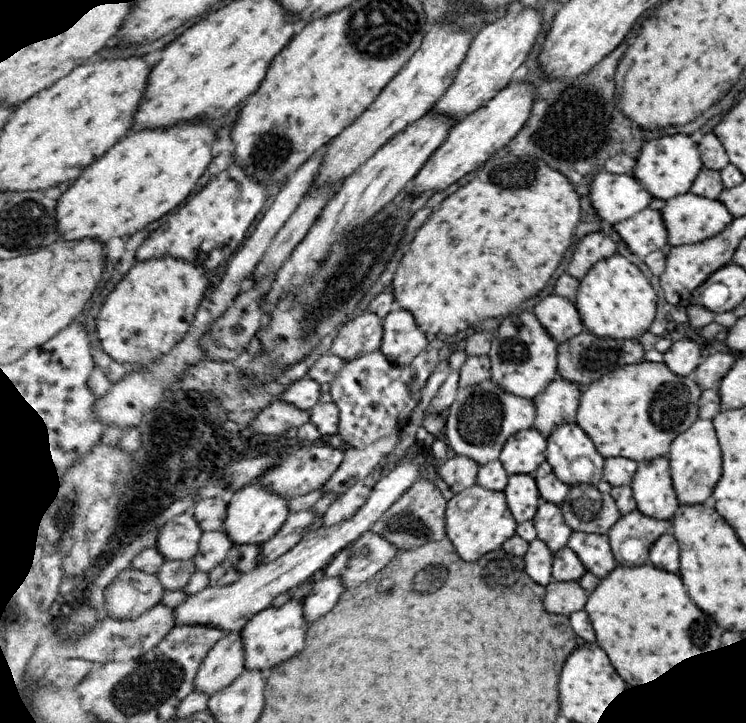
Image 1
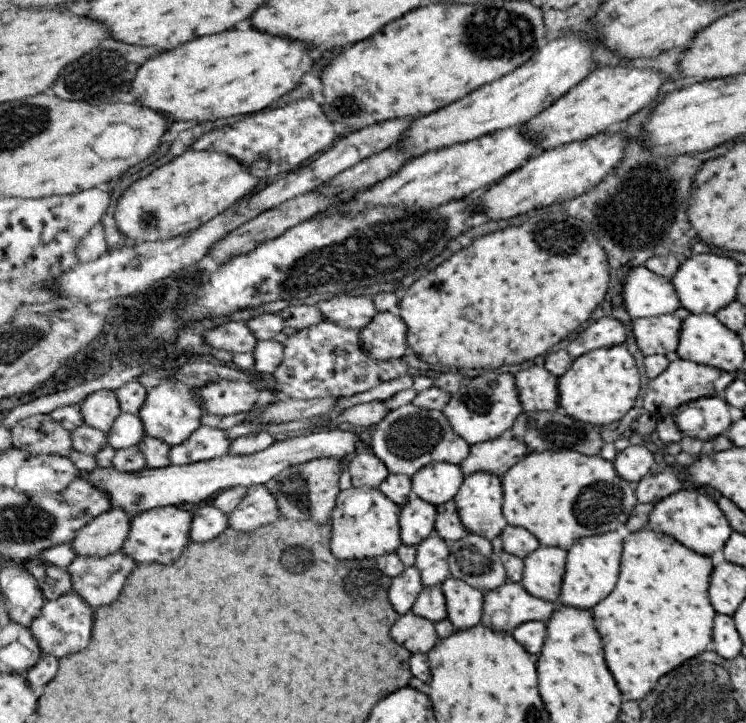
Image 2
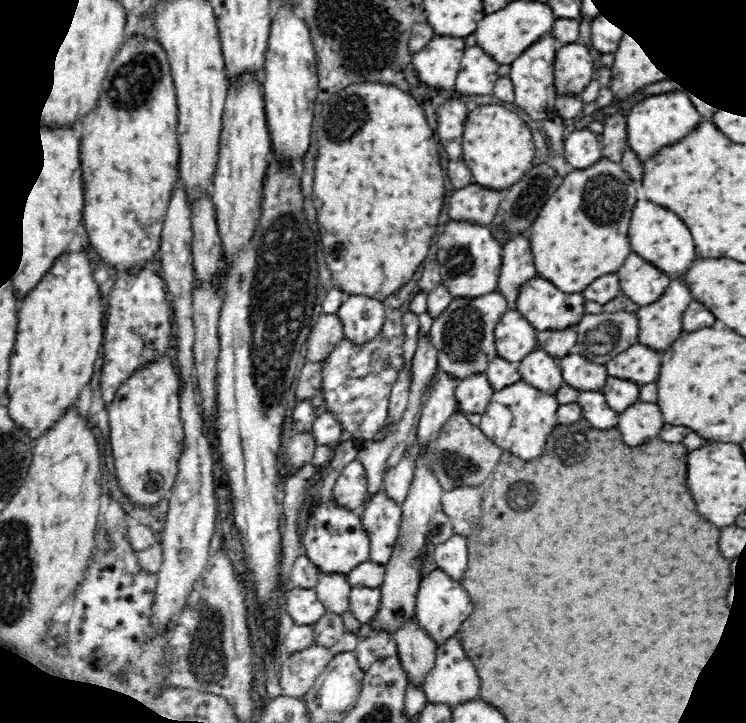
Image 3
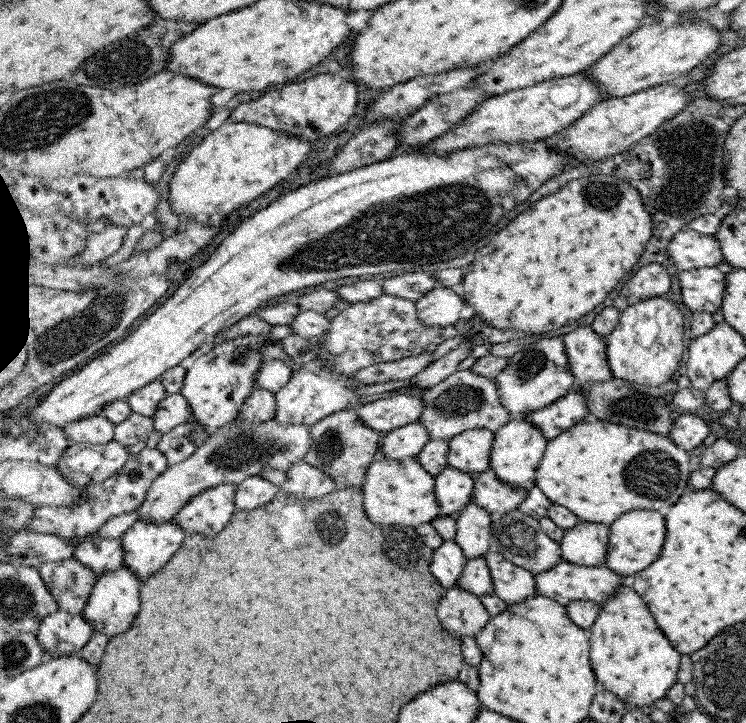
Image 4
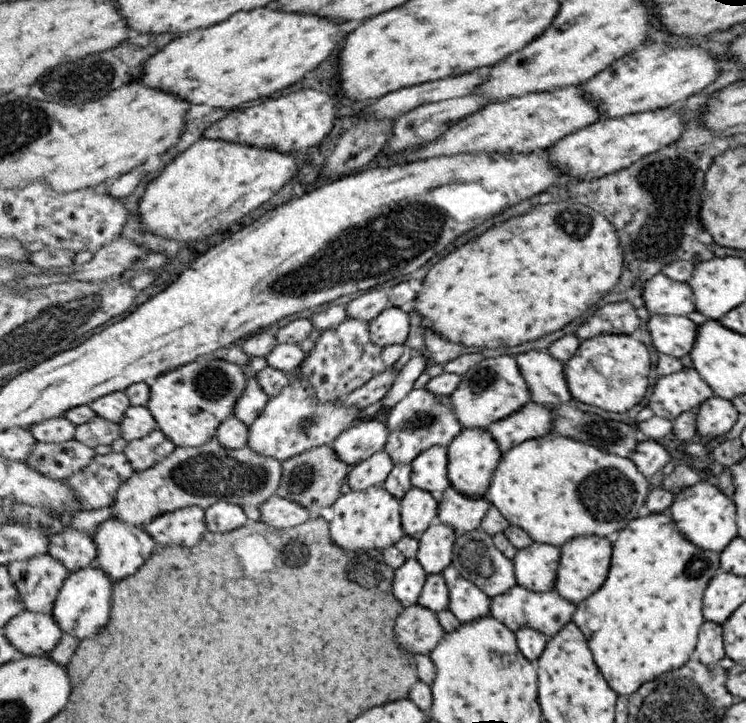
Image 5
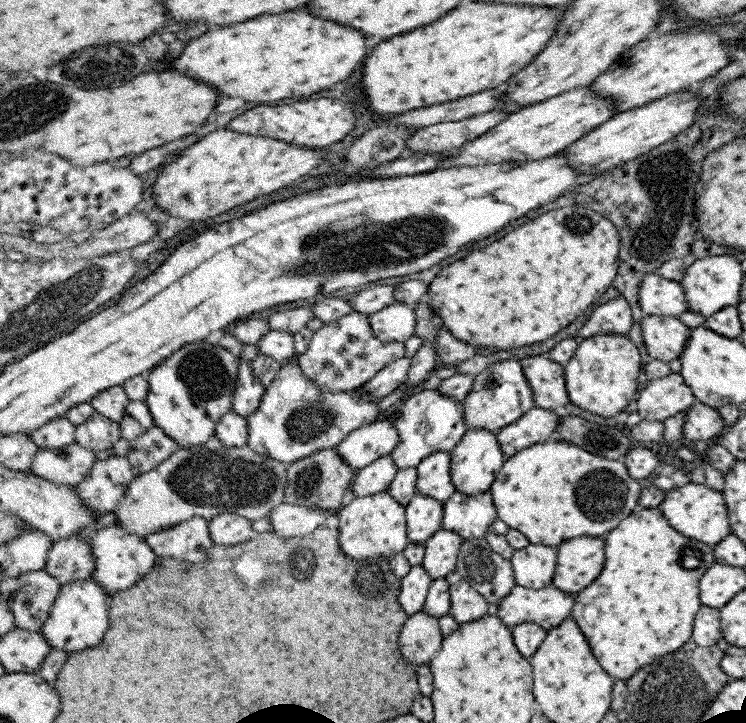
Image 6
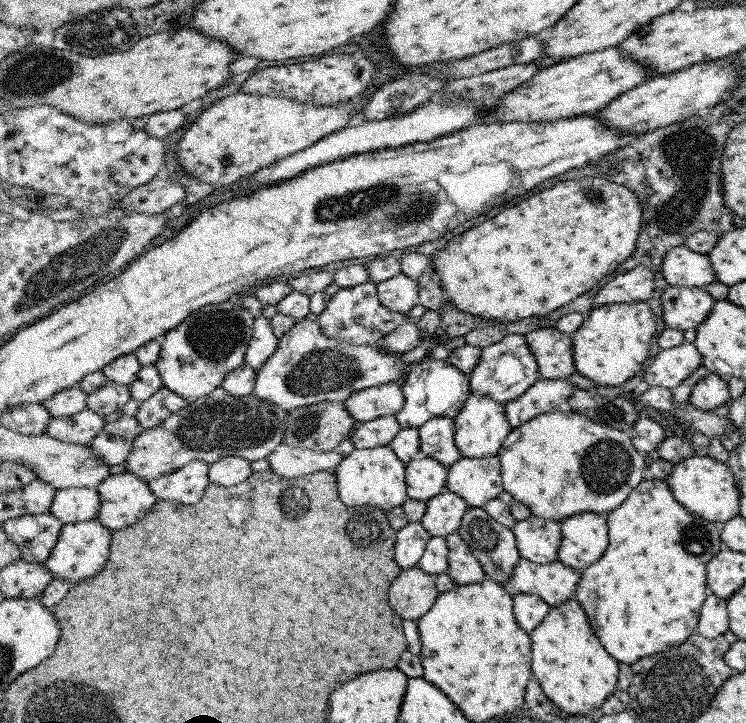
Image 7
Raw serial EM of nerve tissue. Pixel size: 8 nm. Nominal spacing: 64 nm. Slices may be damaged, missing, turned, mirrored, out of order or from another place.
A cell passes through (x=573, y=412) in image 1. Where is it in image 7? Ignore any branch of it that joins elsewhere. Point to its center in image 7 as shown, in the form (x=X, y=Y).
(x=544, y=397)

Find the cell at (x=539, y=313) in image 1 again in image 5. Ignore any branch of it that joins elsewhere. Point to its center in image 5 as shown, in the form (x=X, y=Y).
(x=545, y=373)

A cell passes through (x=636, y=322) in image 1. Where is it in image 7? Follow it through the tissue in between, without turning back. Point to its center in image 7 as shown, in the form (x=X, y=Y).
(x=613, y=345)

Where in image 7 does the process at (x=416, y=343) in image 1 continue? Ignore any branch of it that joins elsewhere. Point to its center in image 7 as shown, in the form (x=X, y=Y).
(x=402, y=294)

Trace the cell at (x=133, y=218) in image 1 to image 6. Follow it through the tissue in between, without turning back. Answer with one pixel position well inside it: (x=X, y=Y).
(x=277, y=59)

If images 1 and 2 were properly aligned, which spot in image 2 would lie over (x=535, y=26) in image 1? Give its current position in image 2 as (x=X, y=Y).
(x=641, y=96)

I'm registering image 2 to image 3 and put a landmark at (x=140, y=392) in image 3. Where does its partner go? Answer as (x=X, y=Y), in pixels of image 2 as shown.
(x=224, y=168)

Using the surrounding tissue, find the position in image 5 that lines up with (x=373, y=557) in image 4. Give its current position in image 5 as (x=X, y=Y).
(x=335, y=581)

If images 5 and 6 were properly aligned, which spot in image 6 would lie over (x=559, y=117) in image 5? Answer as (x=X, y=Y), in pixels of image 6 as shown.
(x=557, y=129)

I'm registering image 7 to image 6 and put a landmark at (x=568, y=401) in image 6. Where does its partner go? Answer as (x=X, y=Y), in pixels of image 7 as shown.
(x=574, y=373)

